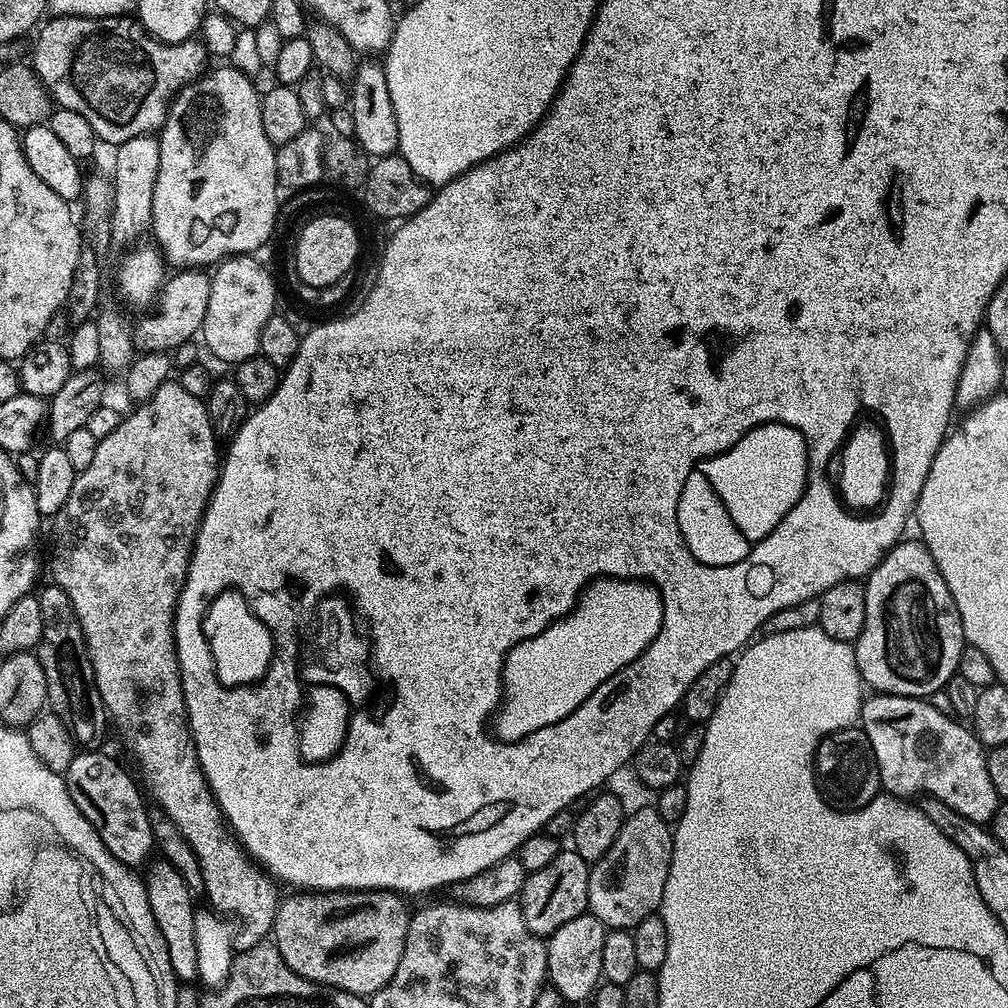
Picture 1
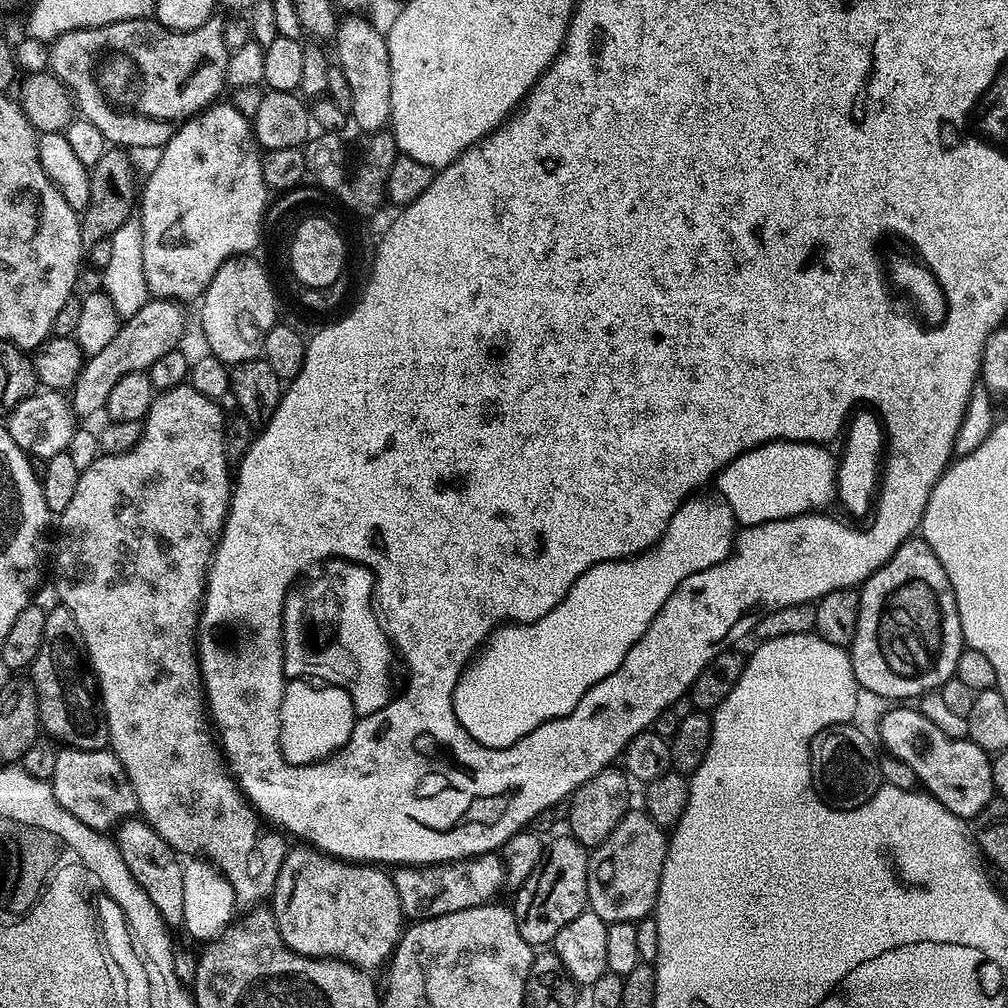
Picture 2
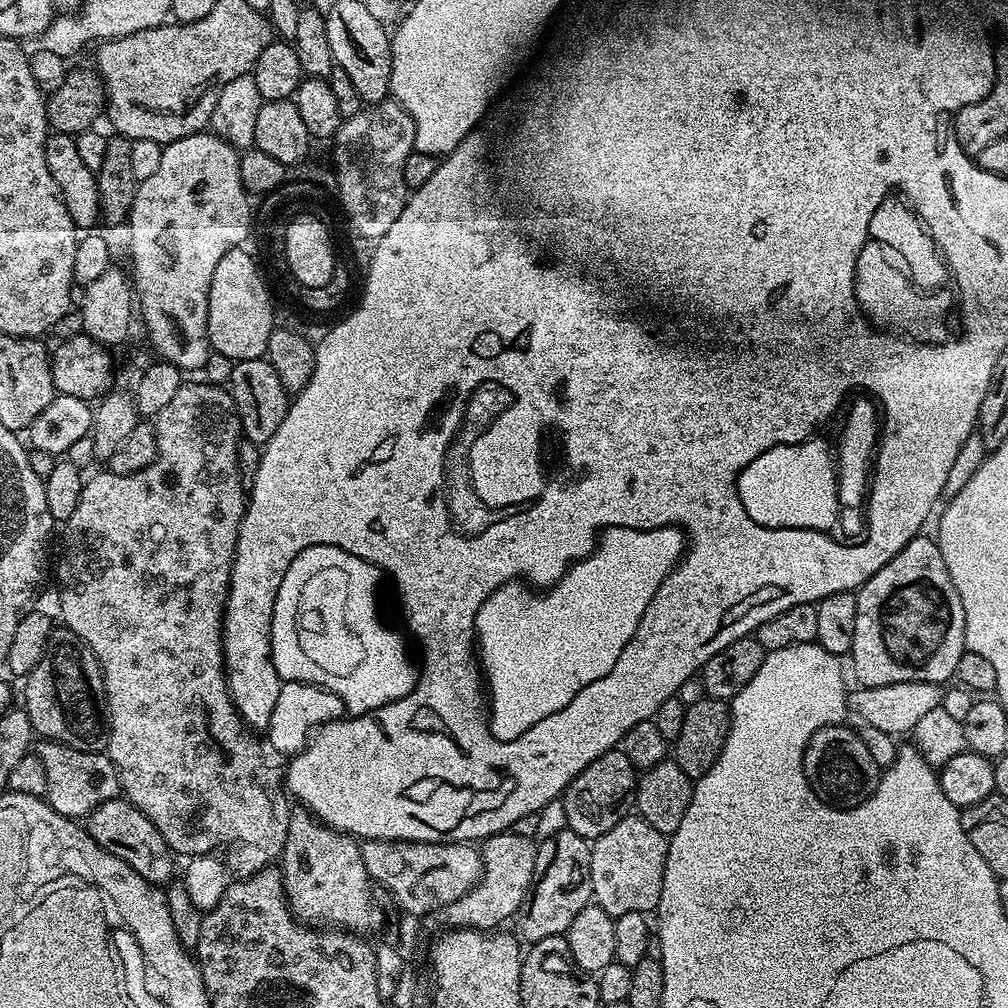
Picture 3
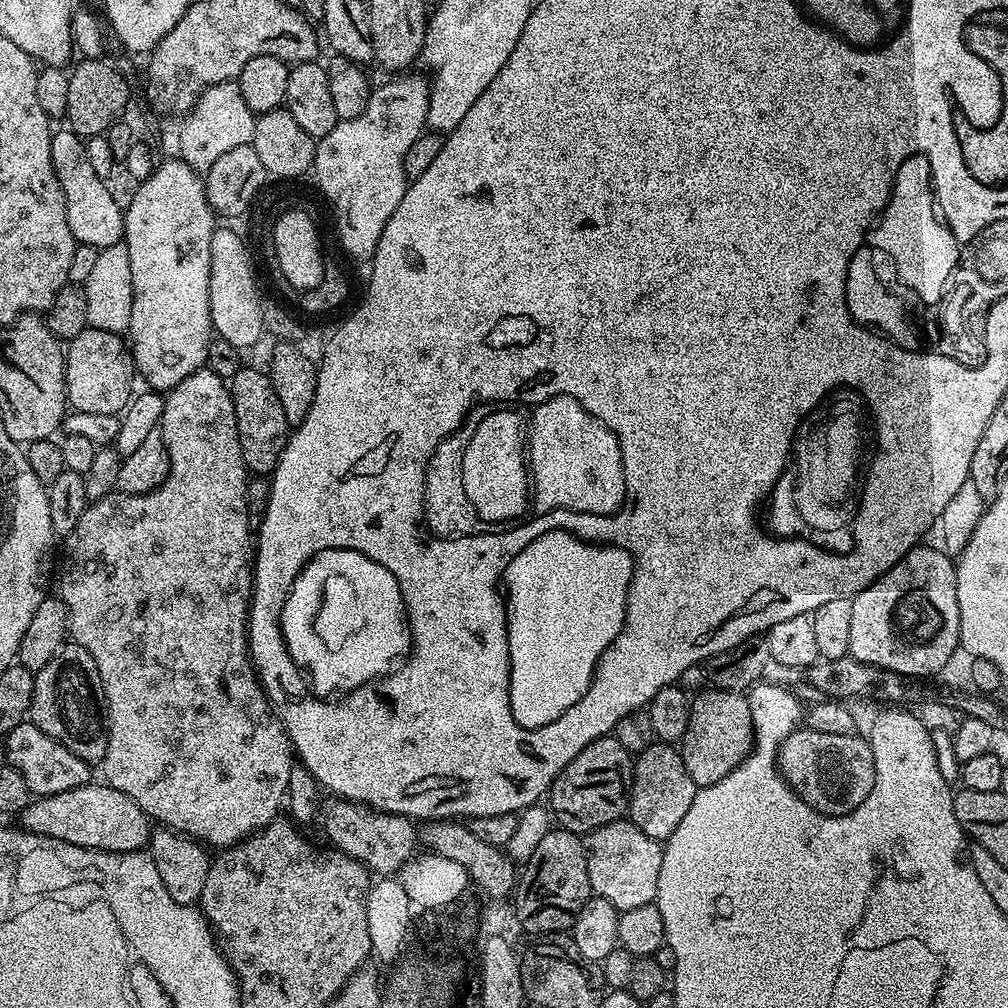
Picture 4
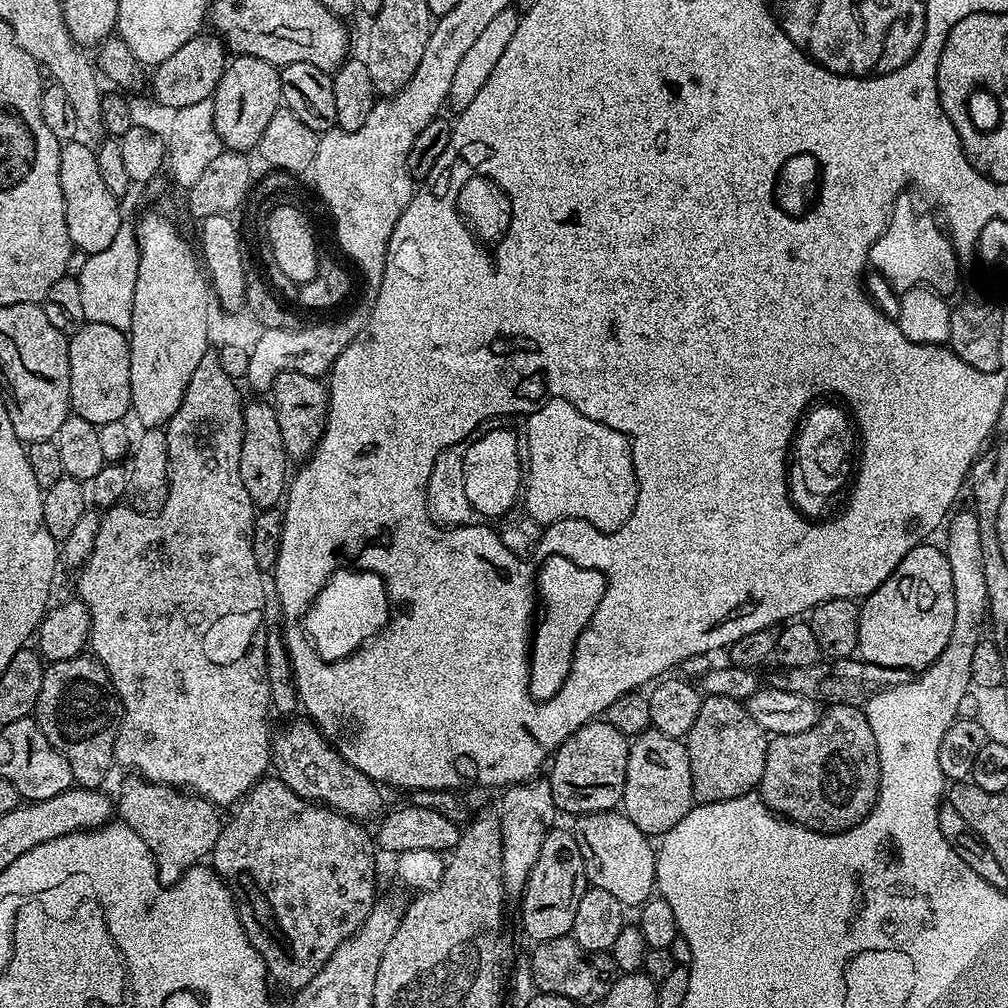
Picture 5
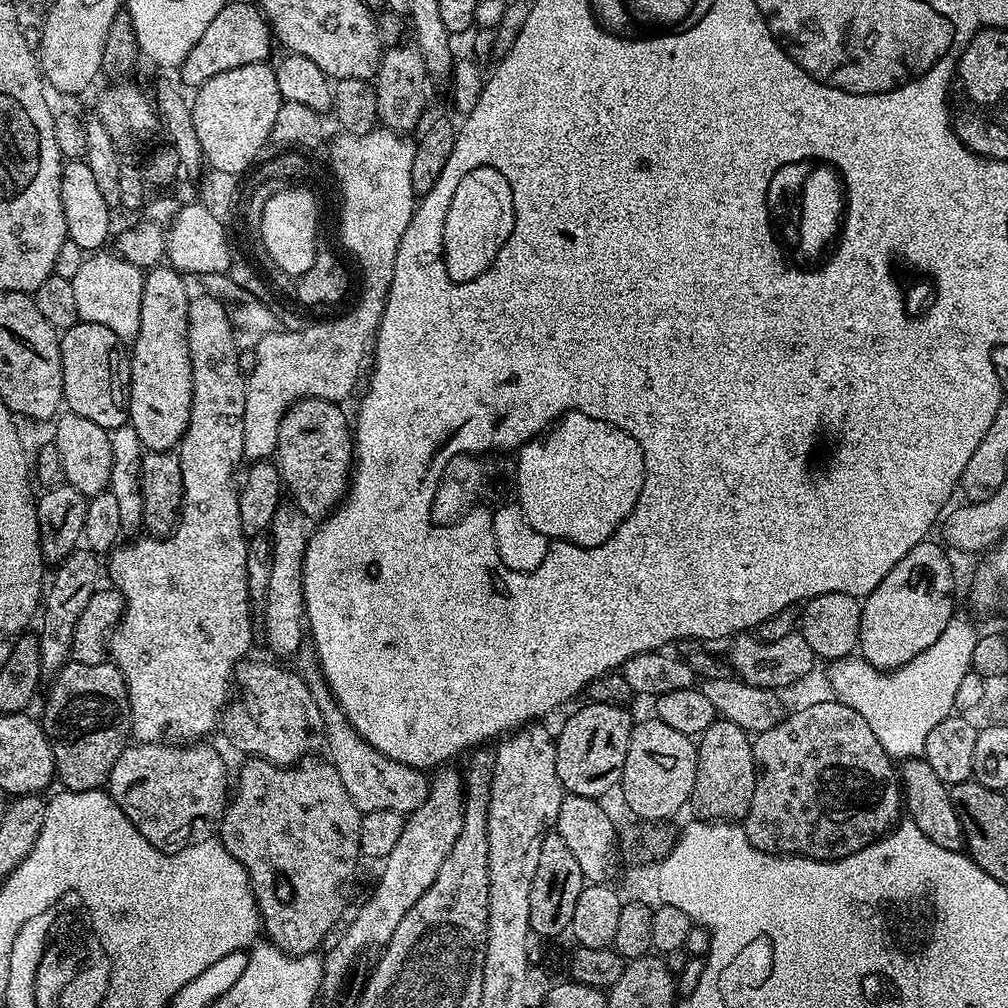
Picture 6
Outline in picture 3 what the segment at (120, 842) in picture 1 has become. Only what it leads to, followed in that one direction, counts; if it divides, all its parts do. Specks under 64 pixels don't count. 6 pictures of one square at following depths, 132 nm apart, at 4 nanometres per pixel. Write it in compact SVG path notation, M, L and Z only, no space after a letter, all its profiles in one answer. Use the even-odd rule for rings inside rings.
M41 739L35 745L34 754L42 758L42 766L46 766L46 799L58 814L86 818L95 808L100 808L102 802L110 802L121 795L120 775L104 752L74 750L56 740Z

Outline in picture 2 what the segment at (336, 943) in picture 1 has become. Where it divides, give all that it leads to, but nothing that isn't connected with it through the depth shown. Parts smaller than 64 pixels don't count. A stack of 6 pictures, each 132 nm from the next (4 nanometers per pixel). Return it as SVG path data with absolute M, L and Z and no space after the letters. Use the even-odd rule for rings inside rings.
M306 846L285 853L270 911L282 940L300 956L340 959L365 970L388 962L406 920L397 886L385 869L337 860Z

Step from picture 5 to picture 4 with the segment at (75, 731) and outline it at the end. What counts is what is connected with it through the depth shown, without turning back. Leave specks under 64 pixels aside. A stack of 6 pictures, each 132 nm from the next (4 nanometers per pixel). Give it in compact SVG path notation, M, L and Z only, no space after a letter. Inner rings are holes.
M74 642L60 649L60 653L42 670L34 676L34 694L32 695L32 711L30 713L31 723L37 724L43 732L50 734L66 750L70 750L78 758L89 762L103 761L108 745L108 721L106 719L106 705L104 703L104 687L102 678L98 674L98 666L94 658L84 648L79 648Z

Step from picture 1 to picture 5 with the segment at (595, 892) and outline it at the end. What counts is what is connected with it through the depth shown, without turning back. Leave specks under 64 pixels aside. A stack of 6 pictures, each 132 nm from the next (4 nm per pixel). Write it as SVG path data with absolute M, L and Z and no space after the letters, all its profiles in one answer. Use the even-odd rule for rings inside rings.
M620 810L587 812L584 816L575 817L574 823L587 883L598 890L606 890L606 894L614 894L614 898L618 898L618 902L622 905L645 904L653 895L656 882L656 848L653 841L645 836L642 830L638 830L638 826L634 826L634 822L630 822L630 818Z

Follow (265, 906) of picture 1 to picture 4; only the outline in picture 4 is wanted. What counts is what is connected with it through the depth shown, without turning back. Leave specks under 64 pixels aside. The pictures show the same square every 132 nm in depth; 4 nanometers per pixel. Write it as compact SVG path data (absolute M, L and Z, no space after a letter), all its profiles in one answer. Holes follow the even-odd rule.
M206 366L199 368L194 374L182 378L182 382L178 382L178 386L174 386L164 396L164 413L160 419L159 429L164 435L166 450L169 452L168 476L152 492L142 493L141 496L130 496L116 490L111 495L103 497L96 502L89 503L85 507L82 518L78 518L78 526L74 526L72 533L63 541L64 573L60 576L58 599L68 608L68 630L71 639L79 648L86 649L90 654L90 658L94 658L94 662L98 666L98 674L102 678L106 719L108 721L108 745L106 746L106 754L102 761L102 767L104 767L103 779L114 790L122 790L122 794L126 794L126 798L134 801L147 814L149 821L155 822L157 825L165 828L171 828L173 832L179 832L181 836L189 840L195 840L207 846L209 849L223 850L231 848L233 844L239 844L241 840L247 840L253 832L264 828L281 815L280 807L282 809L285 807L286 797L289 794L288 783L290 782L290 770L294 763L294 753L292 745L288 743L288 733L284 731L281 721L274 715L273 709L272 712L268 709L268 704L270 704L269 697L264 695L264 690L260 686L260 680L257 678L256 671L252 665L252 657L248 654L248 602L252 599L252 574L254 571L252 565L254 560L254 532L253 529L248 529L248 523L250 523L248 514L248 482L250 473L248 467L244 465L242 446L238 442L238 426L234 418L234 402L232 401L229 385L223 378L211 372Z

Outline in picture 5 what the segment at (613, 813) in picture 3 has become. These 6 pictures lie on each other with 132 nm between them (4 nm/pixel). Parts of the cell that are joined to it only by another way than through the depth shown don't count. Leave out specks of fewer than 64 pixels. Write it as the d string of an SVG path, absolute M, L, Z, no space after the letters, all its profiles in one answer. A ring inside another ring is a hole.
M604 718L594 719L570 734L552 757L552 773L546 776L557 809L561 813L572 812L573 817L615 809L624 799L629 743L629 737Z

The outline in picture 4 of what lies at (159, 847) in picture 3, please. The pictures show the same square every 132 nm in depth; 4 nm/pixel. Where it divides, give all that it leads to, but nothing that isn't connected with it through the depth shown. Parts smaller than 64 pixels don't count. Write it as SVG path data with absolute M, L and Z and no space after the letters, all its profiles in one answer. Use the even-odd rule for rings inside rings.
M89 782L69 792L33 799L32 803L19 813L19 823L27 831L36 832L40 836L58 838L62 842L83 848L96 848L100 852L141 851L150 840L150 821L147 814L134 801L126 798L126 794L122 794L122 790L114 790L107 782L96 783Z

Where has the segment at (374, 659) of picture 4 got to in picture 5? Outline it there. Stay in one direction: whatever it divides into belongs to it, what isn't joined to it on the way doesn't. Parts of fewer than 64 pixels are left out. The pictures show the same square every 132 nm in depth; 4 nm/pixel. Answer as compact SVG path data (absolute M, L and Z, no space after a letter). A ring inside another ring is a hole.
M340 560L340 564L324 576L324 582L317 589L316 603L308 608L301 620L306 634L318 632L320 638L326 636L326 642L314 649L315 655L329 662L345 660L379 632L392 628L392 620L396 620L396 604L392 604L392 588L388 588L388 576L384 576L384 572L368 568L368 564L356 564L356 560ZM348 628L354 628L354 640L346 640L352 638L346 636Z

